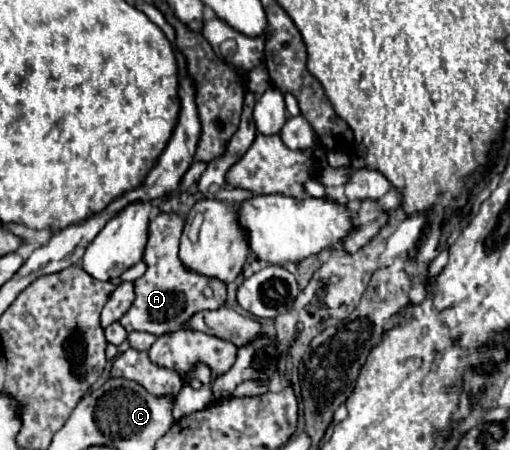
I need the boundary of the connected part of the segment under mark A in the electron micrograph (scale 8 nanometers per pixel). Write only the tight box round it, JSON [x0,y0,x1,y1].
[119,213,227,335]

